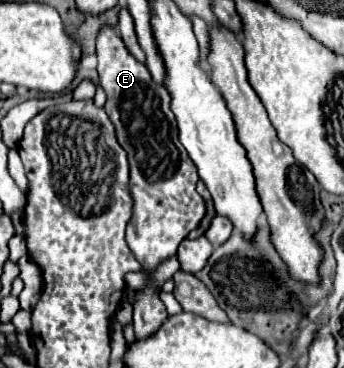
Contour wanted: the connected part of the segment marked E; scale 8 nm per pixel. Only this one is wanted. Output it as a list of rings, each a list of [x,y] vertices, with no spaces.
[[[103,25],[97,35],[97,73],[99,73],[99,85],[107,93],[105,113],[109,113],[109,119],[115,125],[117,141],[125,149],[129,159],[129,193],[133,197],[133,217],[127,223],[127,245],[133,251],[135,259],[141,263],[141,273],[151,275],[161,263],[171,259],[177,253],[179,243],[189,235],[189,231],[197,229],[201,219],[205,217],[205,201],[195,191],[195,183],[199,181],[197,167],[193,165],[191,157],[187,155],[185,147],[179,141],[177,121],[171,111],[171,97],[169,91],[161,85],[157,85],[151,79],[149,69],[145,63],[137,61],[121,41],[117,33],[117,25]]]

